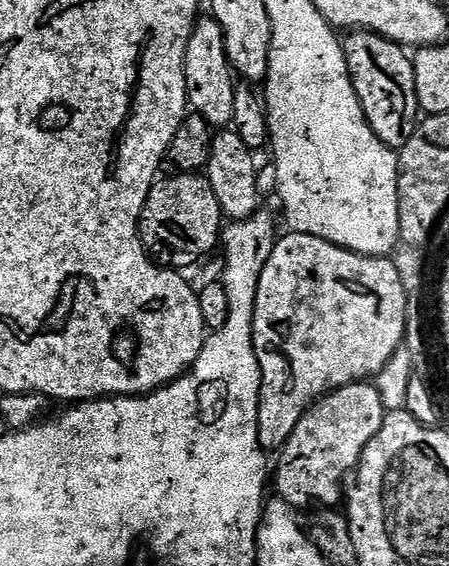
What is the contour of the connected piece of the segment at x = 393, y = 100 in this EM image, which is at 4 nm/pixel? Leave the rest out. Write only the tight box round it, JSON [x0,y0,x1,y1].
[342,31,422,149]

